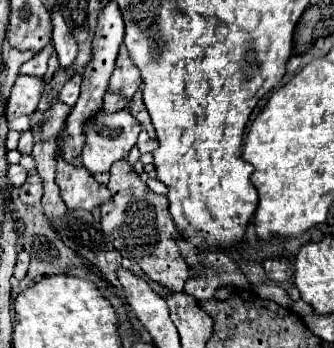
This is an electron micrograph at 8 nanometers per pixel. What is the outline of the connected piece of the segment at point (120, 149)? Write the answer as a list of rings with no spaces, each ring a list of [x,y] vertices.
[[[120,110],[114,114],[104,114],[98,112],[86,126],[86,146],[80,154],[82,166],[90,172],[90,174],[100,174],[100,172],[108,172],[110,166],[116,160],[122,160],[124,156],[128,156],[128,152],[134,148],[136,138],[140,134],[140,122],[128,112],[128,110]]]

